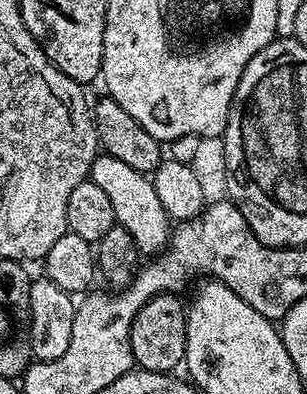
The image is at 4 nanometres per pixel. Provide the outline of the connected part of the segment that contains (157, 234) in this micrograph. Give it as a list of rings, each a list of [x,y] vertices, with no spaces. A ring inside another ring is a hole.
[[[98,155],[92,163],[90,180],[98,183],[102,191],[106,191],[110,199],[110,207],[114,207],[116,224],[130,234],[141,254],[154,255],[160,251],[161,247],[168,244],[170,218],[163,209],[161,200],[158,199],[151,176],[134,171],[134,167],[122,163],[122,159]]]

